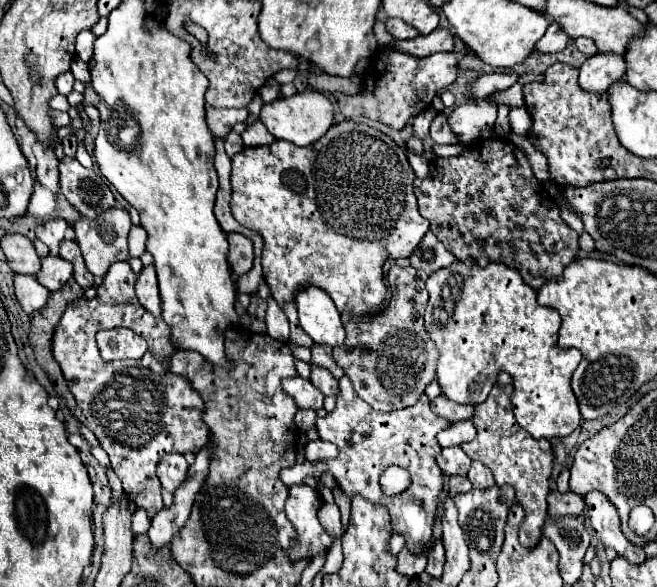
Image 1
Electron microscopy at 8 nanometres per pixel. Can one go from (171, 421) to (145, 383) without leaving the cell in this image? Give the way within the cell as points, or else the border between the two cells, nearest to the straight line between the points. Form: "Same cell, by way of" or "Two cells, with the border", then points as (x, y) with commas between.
Same cell, by way of (159, 397)

